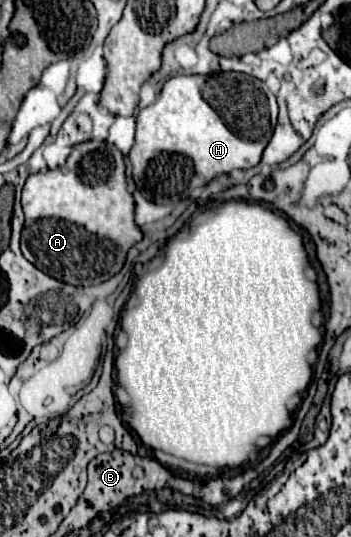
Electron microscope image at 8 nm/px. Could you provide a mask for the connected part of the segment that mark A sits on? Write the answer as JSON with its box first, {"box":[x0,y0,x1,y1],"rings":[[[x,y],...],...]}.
{"box":[22,140,142,286],"rings":[[[88,140],[88,142],[82,142],[82,144],[76,144],[66,160],[66,164],[62,168],[56,168],[56,170],[48,170],[48,172],[38,172],[38,174],[32,174],[28,176],[26,184],[24,184],[24,190],[22,190],[22,210],[24,210],[24,228],[22,228],[22,254],[28,262],[32,262],[38,270],[42,270],[44,274],[60,280],[60,282],[66,282],[66,284],[72,284],[72,286],[92,286],[92,284],[100,284],[100,282],[106,282],[110,280],[114,274],[120,272],[120,268],[124,266],[124,260],[126,260],[126,252],[130,250],[132,244],[140,242],[142,240],[142,232],[140,228],[136,226],[134,222],[134,198],[132,194],[126,190],[126,166],[124,166],[124,158],[122,158],[122,152],[110,144],[110,142],[102,142],[102,140]]]}

